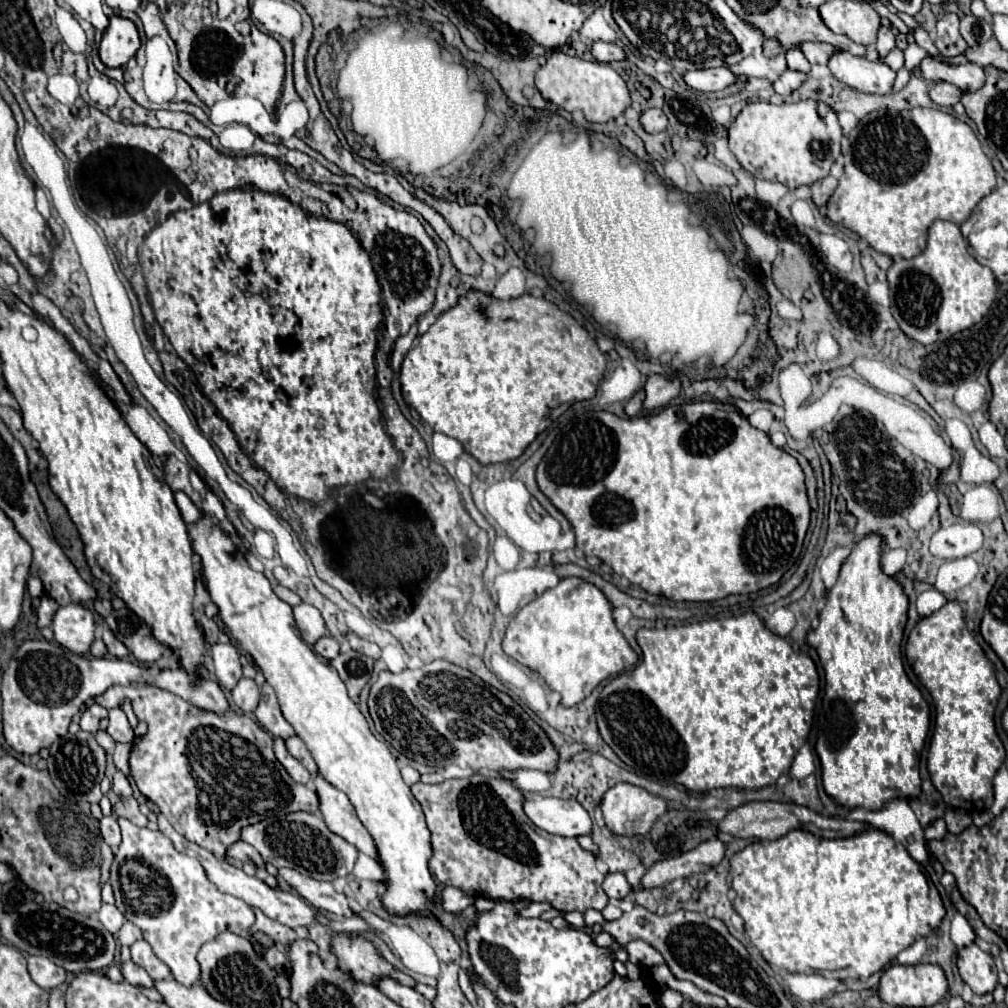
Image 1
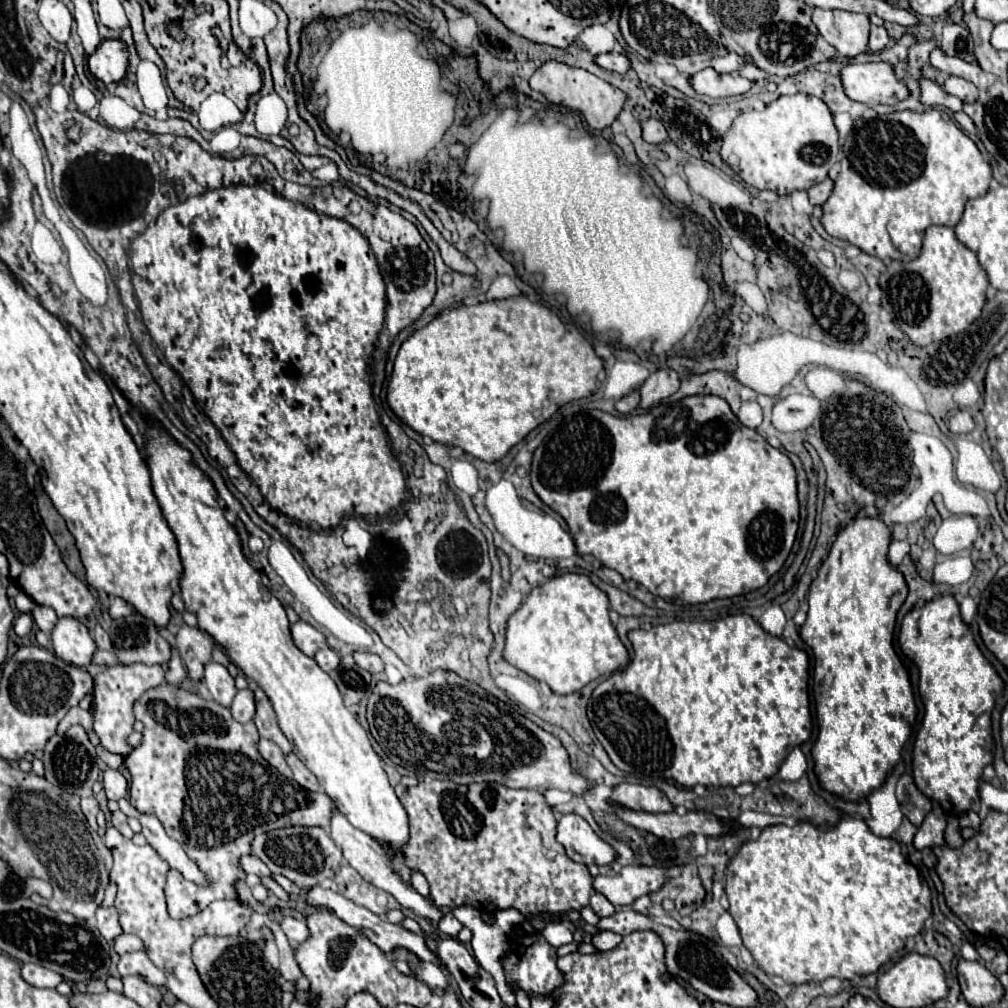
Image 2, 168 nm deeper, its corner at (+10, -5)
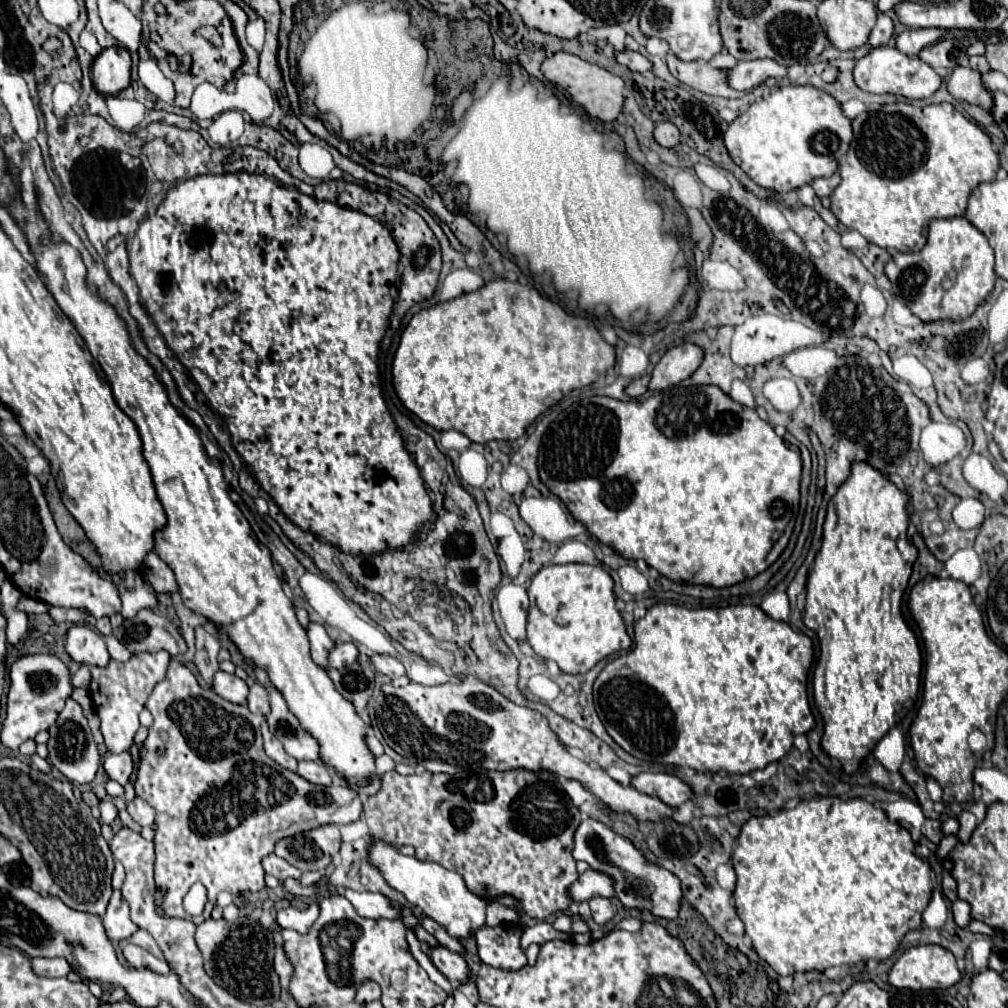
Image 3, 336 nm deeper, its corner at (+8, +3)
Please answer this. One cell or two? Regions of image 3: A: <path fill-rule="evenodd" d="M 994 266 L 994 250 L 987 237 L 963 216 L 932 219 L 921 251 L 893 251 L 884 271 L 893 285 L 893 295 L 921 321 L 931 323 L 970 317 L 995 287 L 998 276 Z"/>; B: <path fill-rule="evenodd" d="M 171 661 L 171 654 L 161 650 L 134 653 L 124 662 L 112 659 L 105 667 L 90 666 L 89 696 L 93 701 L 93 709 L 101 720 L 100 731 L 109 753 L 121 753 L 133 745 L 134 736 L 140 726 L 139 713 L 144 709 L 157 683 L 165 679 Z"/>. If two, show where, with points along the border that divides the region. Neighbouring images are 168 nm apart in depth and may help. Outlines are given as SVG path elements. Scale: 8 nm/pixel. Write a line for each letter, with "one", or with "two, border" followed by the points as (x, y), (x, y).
A: one
B: one

